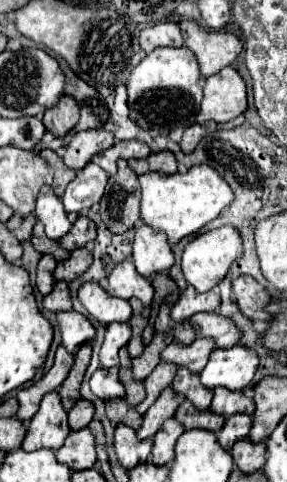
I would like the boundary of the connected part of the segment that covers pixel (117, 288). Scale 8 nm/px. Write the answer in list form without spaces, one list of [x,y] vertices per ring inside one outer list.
[[[131,259],[115,265],[111,275],[105,279],[105,289],[107,293],[121,299],[137,297],[143,301],[143,305],[149,305],[153,299],[151,281],[135,271],[135,265],[131,263]]]

